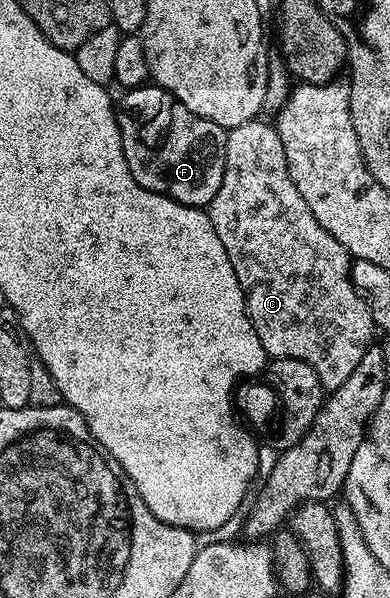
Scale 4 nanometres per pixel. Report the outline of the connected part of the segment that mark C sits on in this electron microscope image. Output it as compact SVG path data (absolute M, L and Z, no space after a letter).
M253 120L228 130L226 168L222 176L222 188L218 188L218 196L214 196L212 205L207 207L208 215L214 224L214 232L218 232L218 240L222 240L222 248L226 248L226 256L230 256L230 264L238 276L238 284L244 289L244 306L248 310L248 319L254 332L258 332L258 340L262 340L265 355L272 360L293 358L310 364L310 368L314 368L314 372L318 372L318 380L324 385L325 391L331 392L337 390L342 384L346 384L350 372L354 372L358 360L362 360L362 352L366 352L366 348L373 345L372 313L367 302L352 286L353 259L348 250L342 248L342 244L338 244L338 240L334 240L334 236L330 236L330 232L326 232L326 228L322 228L322 224L318 224L318 220L314 220L314 212L310 212L306 200L302 200L302 192L298 192L298 188L290 180L286 168L286 156L282 152L282 140L278 136L275 125L268 123L267 126L266 123L260 121Z

